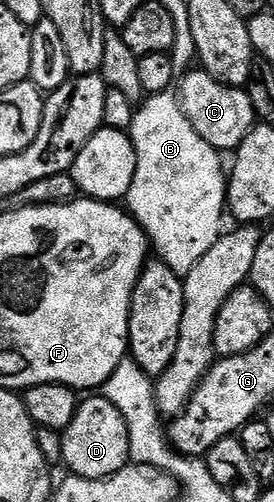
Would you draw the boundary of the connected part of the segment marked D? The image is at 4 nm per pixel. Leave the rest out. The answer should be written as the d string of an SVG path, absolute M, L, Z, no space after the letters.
M86 396L79 401L78 407L76 408L72 420L68 424L65 430L61 431L60 437L62 439L62 459L61 465L66 465L71 475L75 478L87 478L88 480L96 480L97 478L107 478L112 476L118 470L123 470L125 466L131 461L130 457L130 437L128 436L128 428L126 427L126 421L124 416L119 410L117 410L105 396L98 396L98 398L90 398L94 396Z

